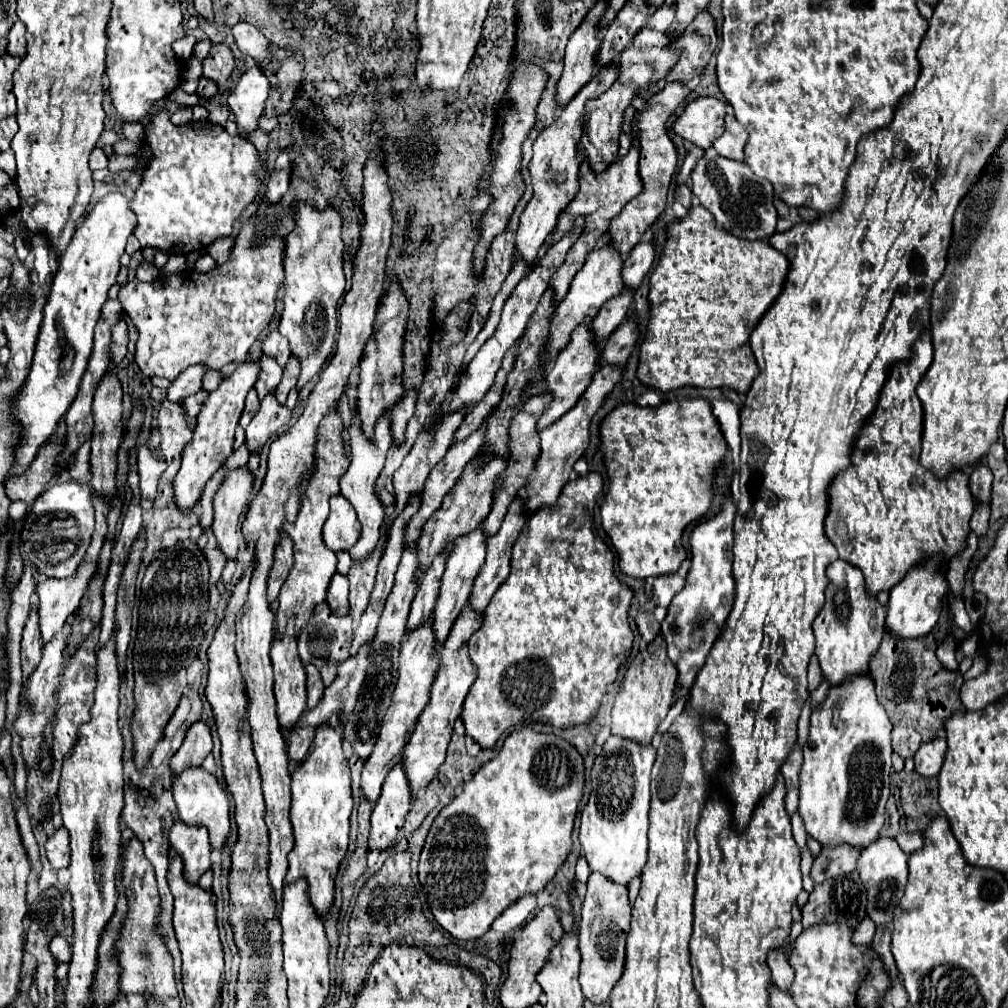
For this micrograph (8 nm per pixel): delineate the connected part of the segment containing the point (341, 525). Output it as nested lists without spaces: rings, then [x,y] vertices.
[[[341,493],[331,497],[329,505],[331,505],[331,513],[329,513],[327,523],[323,525],[325,545],[331,551],[351,549],[361,533],[361,525],[357,521],[355,509]]]

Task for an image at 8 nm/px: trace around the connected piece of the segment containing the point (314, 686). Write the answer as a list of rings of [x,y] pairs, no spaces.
[[[305,665],[305,671],[307,671],[307,709],[311,709],[321,701],[325,685],[315,665]]]

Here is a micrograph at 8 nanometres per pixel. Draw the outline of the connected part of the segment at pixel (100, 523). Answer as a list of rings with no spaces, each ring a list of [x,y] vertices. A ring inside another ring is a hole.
[[[93,497],[93,507],[95,507],[95,531],[93,531],[93,541],[75,573],[75,577],[69,577],[69,579],[47,579],[45,583],[39,583],[37,587],[37,595],[39,595],[39,609],[37,609],[37,615],[39,615],[39,631],[41,631],[41,641],[43,643],[49,643],[53,639],[53,635],[57,631],[63,629],[65,621],[69,615],[73,615],[79,607],[79,601],[97,569],[97,559],[99,559],[99,551],[103,547],[103,541],[105,541],[105,535],[107,535],[107,513],[109,513],[109,503],[101,501],[101,497]]]

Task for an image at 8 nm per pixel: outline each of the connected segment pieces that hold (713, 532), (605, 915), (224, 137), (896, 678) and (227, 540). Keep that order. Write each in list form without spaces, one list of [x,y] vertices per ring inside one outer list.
[[[731,495],[725,497],[723,501],[723,507],[717,515],[713,515],[711,519],[703,521],[703,523],[697,523],[689,535],[689,545],[691,545],[691,569],[687,573],[687,579],[685,579],[685,587],[675,595],[675,599],[671,601],[669,605],[669,611],[667,611],[667,617],[661,625],[661,631],[665,635],[665,641],[667,641],[667,651],[669,651],[669,657],[671,661],[675,661],[677,669],[679,669],[679,683],[683,685],[683,697],[681,701],[685,699],[685,695],[689,693],[689,687],[691,683],[695,681],[699,669],[703,667],[705,659],[707,659],[707,653],[711,651],[715,639],[719,637],[719,633],[723,631],[723,625],[729,617],[729,611],[733,607],[733,599],[735,599],[735,579],[733,579],[733,519],[735,519],[735,503],[731,499]]]
[[[591,873],[587,881],[587,893],[583,901],[583,917],[579,923],[579,949],[583,955],[579,983],[583,987],[583,995],[595,1003],[607,1003],[609,993],[615,983],[621,979],[625,965],[625,941],[629,933],[631,921],[631,903],[627,895],[627,887],[615,881],[609,881],[601,873]]]
[[[159,109],[151,119],[149,123],[145,125],[145,145],[149,147],[151,155],[147,159],[147,165],[143,169],[143,181],[141,181],[141,187],[139,191],[135,193],[133,201],[129,203],[131,205],[131,211],[137,215],[137,227],[135,227],[135,237],[139,239],[141,247],[153,247],[153,249],[159,249],[159,251],[165,251],[167,255],[187,255],[187,253],[195,253],[195,251],[201,251],[203,247],[209,247],[213,245],[217,239],[223,239],[223,237],[229,237],[231,235],[231,229],[233,229],[233,223],[237,221],[237,217],[241,215],[241,211],[255,199],[255,165],[259,165],[259,153],[255,153],[255,145],[251,145],[247,139],[241,139],[237,135],[229,135],[221,125],[215,125],[211,121],[189,121],[185,125],[173,125],[169,121],[171,113],[167,109]]]
[[[885,633],[869,665],[877,683],[879,703],[885,707],[893,723],[893,749],[903,759],[913,757],[921,743],[935,739],[937,731],[943,729],[953,711],[965,711],[959,699],[963,677],[959,671],[945,669],[935,651],[937,641],[931,633],[917,639],[899,639]]]
[[[247,465],[227,471],[215,497],[213,497],[213,531],[219,541],[219,549],[225,553],[227,559],[237,557],[239,547],[239,525],[241,513],[251,499],[253,491],[253,473]]]

